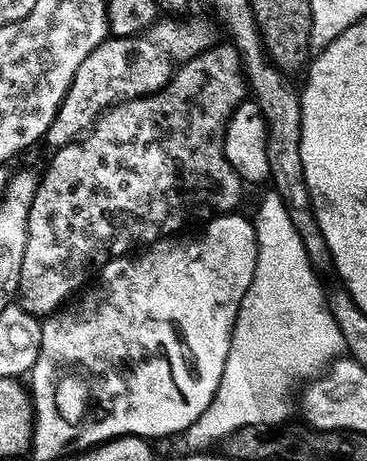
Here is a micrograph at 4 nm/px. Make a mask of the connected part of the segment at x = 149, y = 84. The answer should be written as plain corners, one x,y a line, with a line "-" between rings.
160,19
155,25
136,34
135,37
113,37
109,36
103,41
86,59
82,59
82,67
74,71
74,79
62,99
62,103
56,112
56,118
50,123
46,134
46,142
52,151
57,151
65,145
79,142
87,134
88,130
100,120
103,113
108,112
114,105
122,101
133,101
135,97
149,97
150,94
158,92
171,81
172,76
178,72
183,65
190,63
199,53
204,53
217,44
218,29
215,24
207,25
204,21
180,21
184,19

